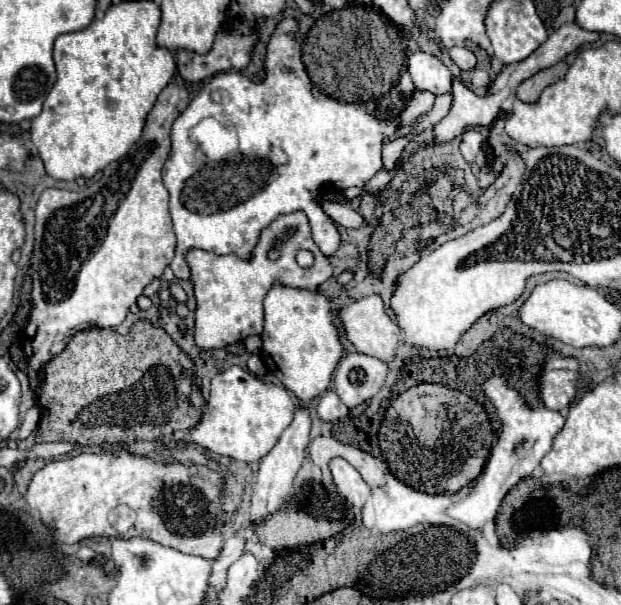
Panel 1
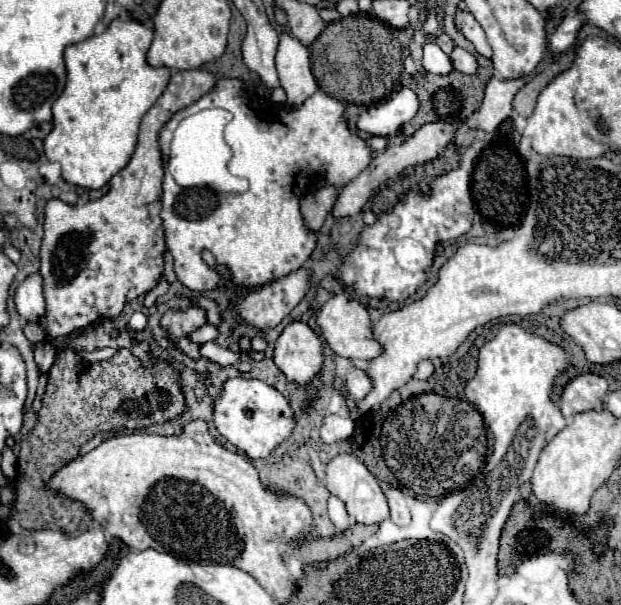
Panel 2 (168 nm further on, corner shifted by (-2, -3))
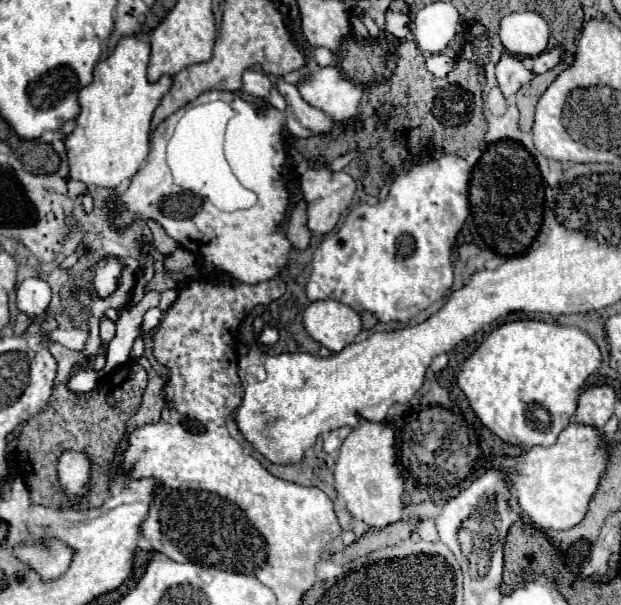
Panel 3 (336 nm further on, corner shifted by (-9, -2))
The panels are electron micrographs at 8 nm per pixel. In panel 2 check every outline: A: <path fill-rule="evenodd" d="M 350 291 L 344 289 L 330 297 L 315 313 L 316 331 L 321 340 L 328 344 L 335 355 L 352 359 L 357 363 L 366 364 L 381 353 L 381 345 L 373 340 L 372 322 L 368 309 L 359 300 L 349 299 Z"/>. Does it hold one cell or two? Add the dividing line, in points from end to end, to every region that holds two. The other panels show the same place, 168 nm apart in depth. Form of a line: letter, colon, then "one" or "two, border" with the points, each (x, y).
A: one

